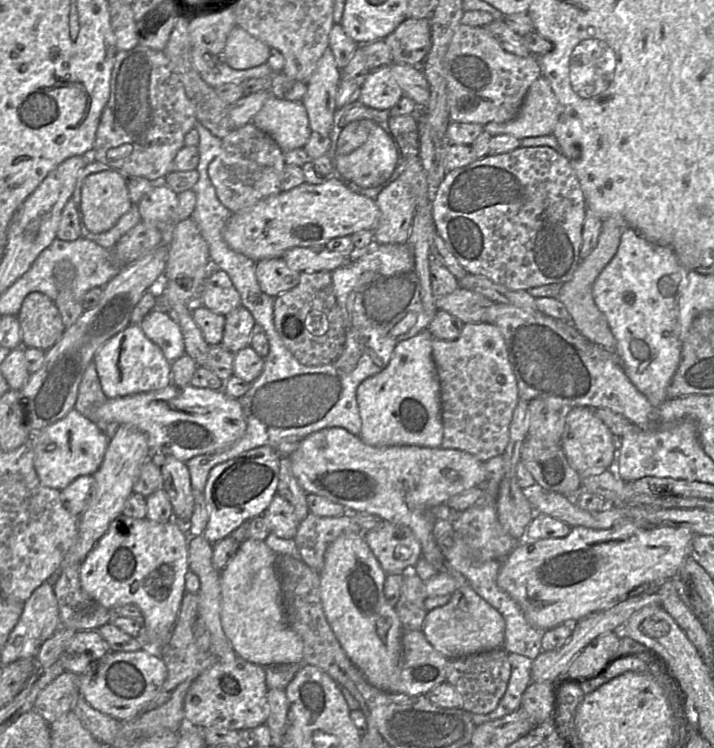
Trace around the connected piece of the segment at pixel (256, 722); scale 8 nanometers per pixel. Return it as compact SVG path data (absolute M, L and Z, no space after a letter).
M237 656L231 662L219 662L199 675L191 684L185 700L185 721L190 725L204 730L207 728L222 728L228 730L245 730L265 724L269 716L268 687L265 668L250 663Z

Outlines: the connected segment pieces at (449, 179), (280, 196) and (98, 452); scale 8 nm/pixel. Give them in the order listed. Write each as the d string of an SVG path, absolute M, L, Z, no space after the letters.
M547 146L520 147L510 152L487 155L472 163L446 172L432 202L432 217L435 233L441 237L451 254L468 274L483 276L494 283L514 291L527 291L547 284L558 284L568 281L578 268L582 245L582 228L587 213L587 204L579 180L569 162L560 152Z
M329 178L318 185L305 182L232 213L222 234L231 249L258 262L281 258L290 248L325 246L336 237L350 236L361 230L373 231L379 216L375 199L352 191L337 178Z
M76 409L40 431L32 431L31 441L34 445L34 467L40 481L60 491L80 476L93 475L101 466L109 444L109 438L100 426Z

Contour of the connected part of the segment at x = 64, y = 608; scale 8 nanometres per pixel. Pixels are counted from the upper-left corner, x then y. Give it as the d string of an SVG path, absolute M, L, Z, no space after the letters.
M80 565L60 570L54 591L61 628L75 631L97 630L110 623L114 617L113 611L102 606L82 588Z

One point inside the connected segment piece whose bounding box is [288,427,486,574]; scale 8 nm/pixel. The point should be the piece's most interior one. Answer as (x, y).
(401, 484)

